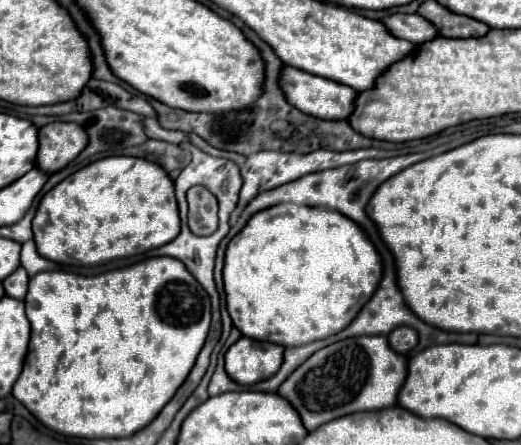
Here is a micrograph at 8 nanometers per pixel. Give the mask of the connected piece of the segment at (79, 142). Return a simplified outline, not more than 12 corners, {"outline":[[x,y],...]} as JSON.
{"outline":[[77,123],[39,129],[37,167],[55,173],[87,145]]}

